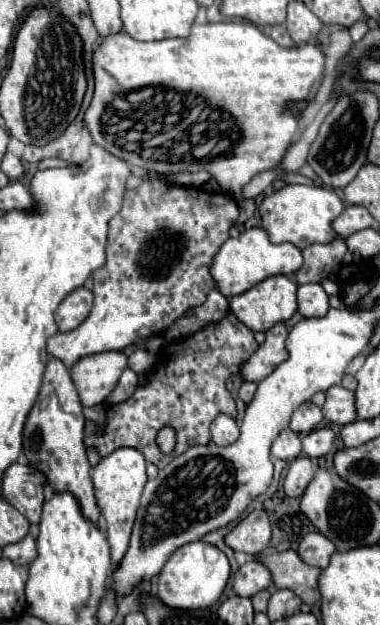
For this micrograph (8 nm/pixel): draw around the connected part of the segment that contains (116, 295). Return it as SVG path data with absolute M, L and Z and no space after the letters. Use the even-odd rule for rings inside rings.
M147 181L127 191L121 211L109 223L107 263L93 273L93 309L77 329L69 333L55 333L47 341L47 353L63 361L67 367L73 367L87 355L123 351L135 339L147 339L155 333L163 333L185 311L201 305L207 293L215 287L215 281L209 275L209 265L217 249L229 237L229 229L237 217L239 207L233 199L201 187L187 189L167 181Z

